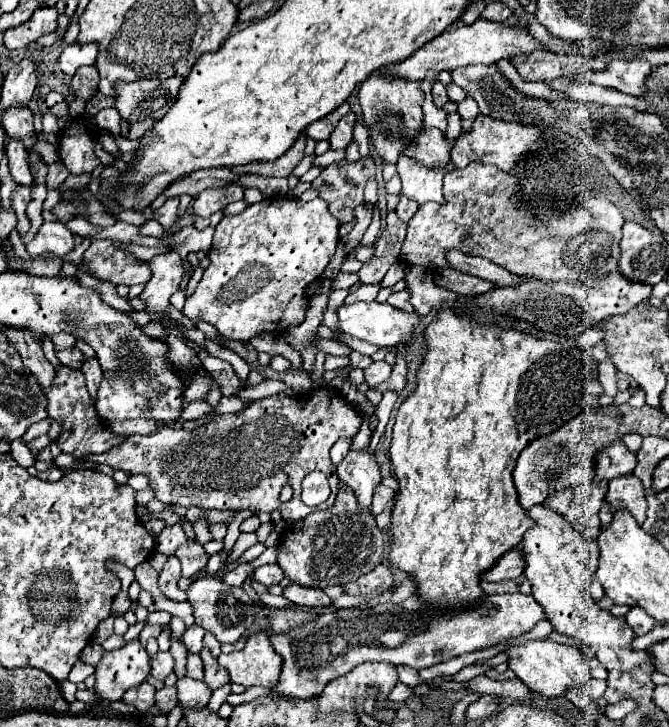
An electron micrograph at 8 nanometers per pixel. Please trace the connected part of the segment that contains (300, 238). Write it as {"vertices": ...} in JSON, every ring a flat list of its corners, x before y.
{"vertices":[[271,197,253,203,239,215,223,217,215,227,213,245,209,251,211,265,203,273,195,293,185,301,183,313,189,319,211,323,223,337,235,341,249,341,259,333,283,333,289,327,301,325,309,305,305,289,309,283,321,279,327,263,337,251,337,243,339,221,327,211,327,203,323,203,323,199,305,203,301,199]]}

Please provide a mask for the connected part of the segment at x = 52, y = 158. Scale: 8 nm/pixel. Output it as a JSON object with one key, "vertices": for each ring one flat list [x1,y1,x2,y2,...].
{"vertices":[[38,140,37,143,33,147,34,151,37,151,45,162,51,164,60,159,60,153,58,146,53,144,49,144,43,140]]}

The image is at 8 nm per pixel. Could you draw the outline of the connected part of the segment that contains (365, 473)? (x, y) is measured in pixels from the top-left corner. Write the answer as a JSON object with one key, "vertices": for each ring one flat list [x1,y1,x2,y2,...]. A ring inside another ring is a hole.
{"vertices":[[369,449,349,451,347,457,337,465,337,475,341,481,353,487,359,499,359,507,363,511,369,511,373,499,373,487,381,483,381,471,375,455,371,455]]}

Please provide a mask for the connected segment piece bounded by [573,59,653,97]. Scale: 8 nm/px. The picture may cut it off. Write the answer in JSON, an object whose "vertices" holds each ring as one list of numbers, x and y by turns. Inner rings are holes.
{"vertices":[[633,59,614,63,612,60,603,71,588,71,588,75,579,75,573,81,575,83,595,83,603,87,611,87,633,97,641,97,643,91,647,91,647,79,653,71,653,67,645,60]]}

